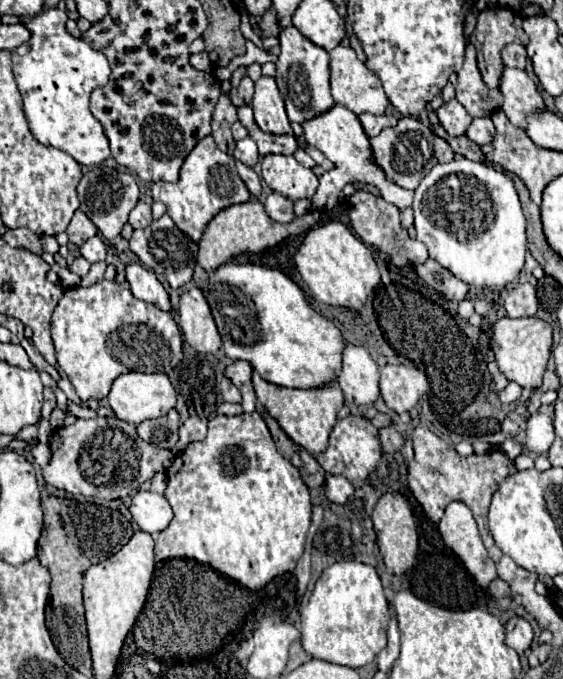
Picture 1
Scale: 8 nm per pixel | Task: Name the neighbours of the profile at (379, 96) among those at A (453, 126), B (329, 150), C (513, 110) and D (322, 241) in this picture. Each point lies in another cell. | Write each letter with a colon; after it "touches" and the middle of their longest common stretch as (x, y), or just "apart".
A: apart
B: touches (347, 108)
C: apart
D: apart

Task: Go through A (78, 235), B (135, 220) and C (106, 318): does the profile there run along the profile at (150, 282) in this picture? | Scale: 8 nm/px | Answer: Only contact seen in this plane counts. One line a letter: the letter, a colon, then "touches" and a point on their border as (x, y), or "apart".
A: apart
B: apart
C: touches (145, 301)

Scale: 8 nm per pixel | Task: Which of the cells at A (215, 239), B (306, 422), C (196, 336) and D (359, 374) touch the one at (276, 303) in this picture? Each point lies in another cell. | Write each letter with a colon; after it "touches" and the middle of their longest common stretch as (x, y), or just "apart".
A: touches (220, 265)
B: touches (289, 387)
C: touches (213, 318)
D: touches (340, 361)

